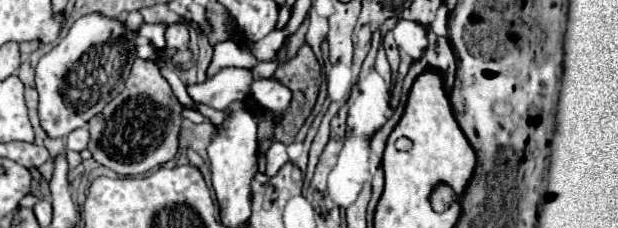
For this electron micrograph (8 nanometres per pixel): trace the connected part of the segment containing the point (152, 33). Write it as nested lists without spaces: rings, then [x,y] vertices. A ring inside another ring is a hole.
[[[144,23],[140,29],[138,29],[138,35],[144,35],[148,37],[152,43],[154,43],[154,51],[156,51],[156,65],[158,67],[166,67],[166,61],[164,61],[164,47],[166,47],[166,41],[164,41],[164,31],[166,31],[168,25],[164,23]]]

